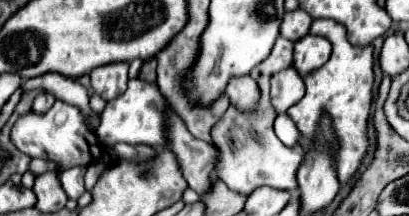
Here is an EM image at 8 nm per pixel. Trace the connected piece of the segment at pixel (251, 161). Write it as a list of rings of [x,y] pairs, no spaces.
[[[279,36],[271,56],[263,64],[259,64],[251,70],[251,76],[257,80],[257,84],[261,88],[261,102],[259,102],[257,110],[253,114],[241,114],[233,106],[229,106],[221,124],[215,126],[215,146],[221,152],[217,176],[235,192],[247,194],[259,186],[271,186],[271,188],[289,190],[289,192],[297,190],[295,172],[303,160],[303,148],[299,144],[293,148],[287,148],[275,136],[273,120],[275,120],[277,112],[269,104],[269,78],[275,72],[291,66],[291,62],[293,62],[293,42]]]

